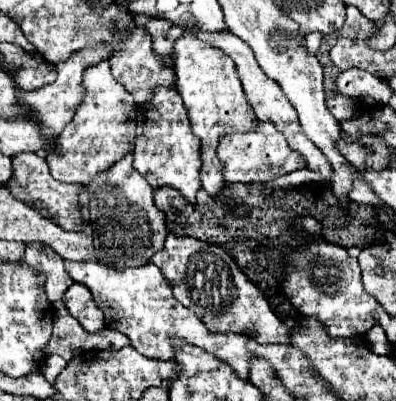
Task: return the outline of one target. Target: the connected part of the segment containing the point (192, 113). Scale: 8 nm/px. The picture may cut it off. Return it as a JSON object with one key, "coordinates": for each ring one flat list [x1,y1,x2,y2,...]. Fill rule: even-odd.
{"coordinates":[[186,32,184,38,180,38,180,42,176,42,174,72,178,78,176,88,184,100,184,108,188,112,192,132,202,142,202,172,200,172,202,188,210,196,222,198,222,190,228,186,228,182,222,176,222,164,216,156,218,142,224,134,232,130,238,130,238,132,254,130,258,124,258,118,244,96,244,90,238,80,236,68,232,66,232,60,226,54,220,54,220,50,208,46,206,42,200,42,190,32]]}

